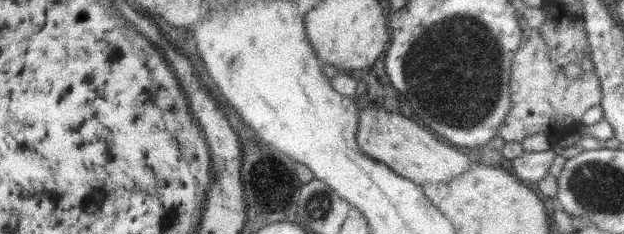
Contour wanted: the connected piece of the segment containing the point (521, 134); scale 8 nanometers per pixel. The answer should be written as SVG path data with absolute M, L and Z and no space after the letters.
M526 29L522 33L519 47L513 54L509 95L509 111L504 118L504 122L498 126L498 136L502 137L506 142L521 143L525 137L532 134L549 135L549 130L554 133L558 129L568 129L570 125L574 125L576 121L581 121L582 115L588 109L598 106L601 101L602 89L600 89L600 81L592 71L586 71L578 78L568 78L563 72L564 69L557 67L551 61L551 55L544 40L543 34L539 29Z

